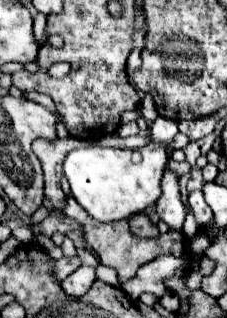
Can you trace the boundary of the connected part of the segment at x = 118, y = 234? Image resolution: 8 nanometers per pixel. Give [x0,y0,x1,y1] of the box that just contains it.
[64,197,186,283]

